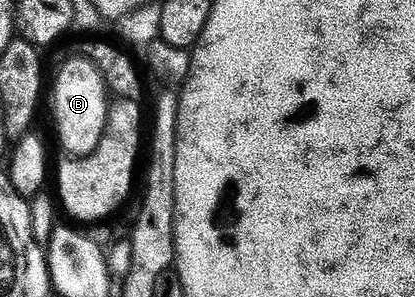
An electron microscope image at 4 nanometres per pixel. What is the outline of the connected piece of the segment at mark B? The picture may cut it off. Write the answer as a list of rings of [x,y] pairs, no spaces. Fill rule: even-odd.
[[[69,59],[62,65],[57,75],[57,84],[53,87],[53,119],[57,122],[57,139],[65,153],[73,157],[89,155],[97,148],[107,125],[110,102],[111,92],[105,85],[105,77],[92,59]]]

